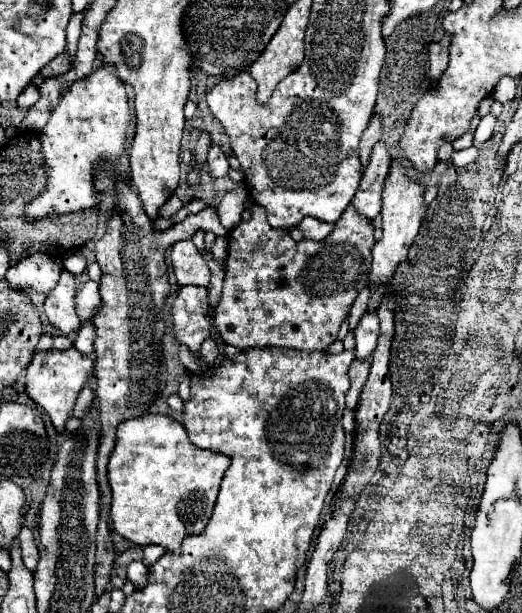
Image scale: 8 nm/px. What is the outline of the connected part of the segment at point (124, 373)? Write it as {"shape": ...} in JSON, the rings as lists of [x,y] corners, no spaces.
{"shape":[[[117,184],[119,204],[107,224],[105,236],[97,242],[95,254],[103,270],[99,292],[103,306],[95,314],[93,324],[97,328],[95,338],[95,376],[97,376],[97,398],[99,398],[99,450],[97,450],[97,482],[101,490],[101,520],[97,530],[97,564],[95,564],[95,594],[103,594],[109,586],[115,550],[109,530],[107,504],[111,504],[111,488],[107,486],[107,462],[115,446],[115,428],[121,420],[133,414],[143,414],[159,398],[173,394],[185,378],[185,366],[181,360],[165,360],[161,350],[161,336],[165,332],[163,304],[169,294],[165,252],[179,240],[189,240],[197,230],[211,230],[215,236],[225,236],[227,230],[219,222],[217,208],[207,206],[199,214],[189,214],[183,222],[177,222],[165,232],[155,232],[151,220],[145,214],[141,200],[127,184]]]}

